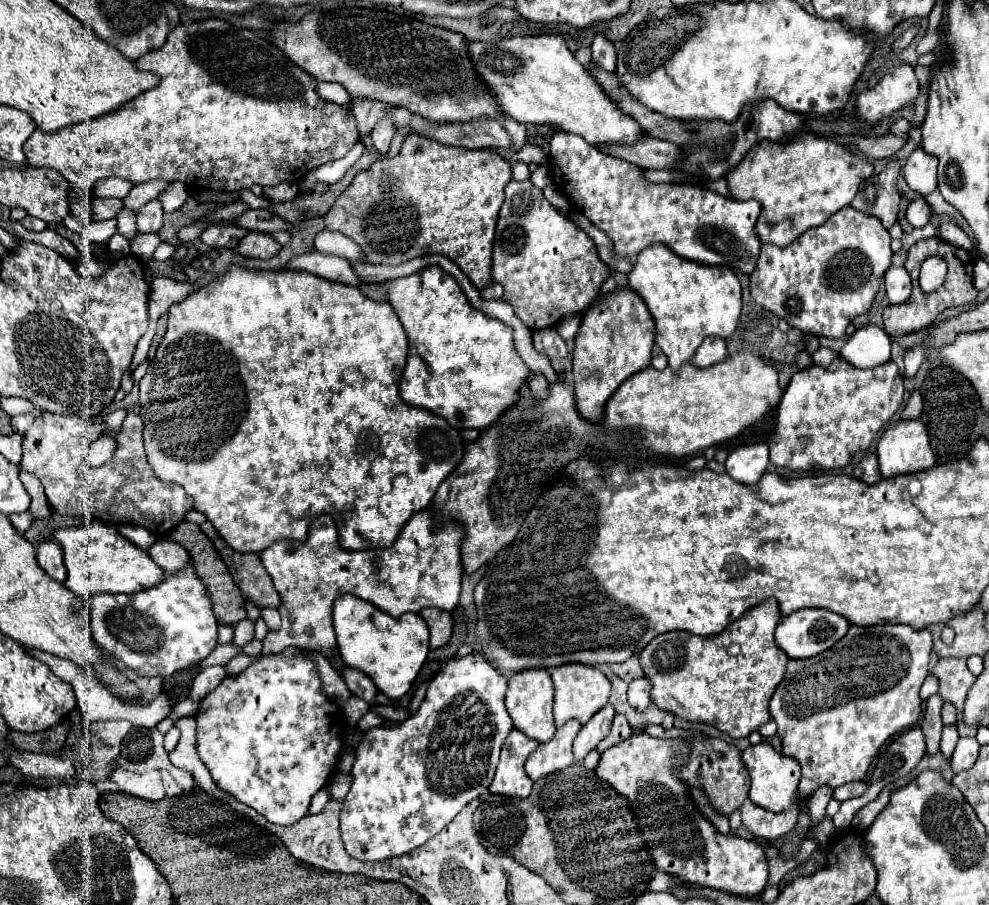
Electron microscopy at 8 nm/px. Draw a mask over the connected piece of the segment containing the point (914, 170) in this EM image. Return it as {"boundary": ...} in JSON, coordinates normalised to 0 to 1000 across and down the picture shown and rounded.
{"boundary":[[[927,164],[915,186],[913,186],[913,194],[917,199],[917,203],[921,206],[921,210],[929,212],[931,217],[937,217],[939,212],[947,210],[947,177],[945,172],[935,170],[931,164]]]}

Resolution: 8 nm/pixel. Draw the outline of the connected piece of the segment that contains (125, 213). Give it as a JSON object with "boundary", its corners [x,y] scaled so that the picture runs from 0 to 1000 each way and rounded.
{"boundary":[[[124,230],[117,239],[119,243],[118,254],[128,264],[132,264],[141,257],[138,249],[138,240],[139,235],[130,233],[127,230]]]}

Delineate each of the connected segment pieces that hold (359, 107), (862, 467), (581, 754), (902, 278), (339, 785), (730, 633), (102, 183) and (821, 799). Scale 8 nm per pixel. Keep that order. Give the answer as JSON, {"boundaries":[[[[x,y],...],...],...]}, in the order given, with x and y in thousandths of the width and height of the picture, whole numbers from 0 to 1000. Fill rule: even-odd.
{"boundaries":[[[[359,108],[355,115],[355,124],[361,130],[361,139],[363,139],[363,148],[371,150],[375,146],[375,141],[389,128],[389,124],[393,124],[397,117],[389,115],[389,113],[379,113],[379,110],[371,110],[371,108]]],[[[877,502],[865,517],[862,517],[862,526],[873,530],[875,535],[887,535],[891,530],[891,522],[889,522],[889,513],[887,513],[887,504],[885,502]]],[[[614,778],[610,785],[606,785],[583,811],[581,820],[579,820],[579,833],[581,840],[587,842],[596,831],[600,831],[604,827],[604,822],[616,811],[618,807],[618,798],[622,791],[622,782],[618,778]]],[[[903,294],[895,301],[895,320],[901,336],[913,336],[921,325],[921,307],[915,296]]],[[[341,853],[337,857],[337,862],[331,866],[331,873],[333,873],[335,882],[339,882],[339,884],[347,884],[351,880],[353,871],[355,871],[355,855],[345,855],[345,853]]],[[[774,663],[753,676],[747,685],[737,690],[729,701],[725,703],[703,703],[699,698],[672,698],[658,707],[650,723],[646,720],[648,738],[656,754],[660,756],[658,771],[664,778],[664,782],[672,787],[680,787],[683,791],[697,796],[697,798],[711,798],[717,802],[723,802],[725,807],[737,811],[739,815],[755,815],[761,807],[765,807],[769,800],[776,800],[780,796],[778,789],[778,773],[786,760],[786,756],[794,747],[796,725],[784,714],[782,698],[784,692],[790,685],[790,676],[786,672],[786,663]],[[749,718],[747,725],[737,725],[741,720]]],[[[111,196],[104,197],[96,203],[96,217],[100,219],[120,219],[124,220],[133,209],[134,204],[128,199],[122,197]]],[[[828,871],[828,873],[816,884],[816,893],[818,893],[818,899],[820,899],[822,913],[826,913],[826,910],[834,904],[834,893],[836,893],[840,880],[842,880],[842,873],[840,873],[840,871]]]]}

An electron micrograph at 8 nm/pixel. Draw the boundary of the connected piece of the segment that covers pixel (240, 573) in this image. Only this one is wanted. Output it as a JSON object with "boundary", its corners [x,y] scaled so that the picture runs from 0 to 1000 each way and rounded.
{"boundary":[[[205,577],[201,583],[215,599],[215,603],[221,610],[221,614],[225,617],[225,621],[230,619],[230,628],[232,628],[234,636],[238,639],[238,645],[242,648],[246,659],[256,663],[262,672],[270,672],[270,670],[282,672],[284,661],[278,654],[274,636],[266,628],[262,612],[238,610],[236,606],[232,606],[228,601],[228,597],[219,590],[219,586],[211,577]]]}

